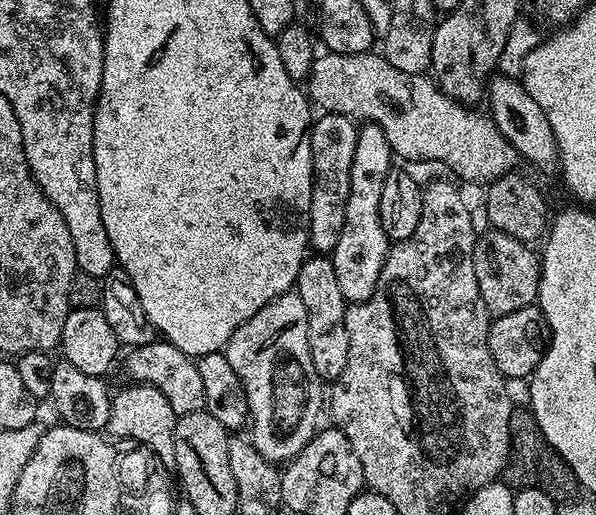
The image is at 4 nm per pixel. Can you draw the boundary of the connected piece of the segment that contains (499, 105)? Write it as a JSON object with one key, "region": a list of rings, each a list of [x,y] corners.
{"region":[[[496,72],[488,79],[486,87],[486,107],[492,123],[514,144],[514,148],[520,153],[525,163],[537,166],[544,174],[557,173],[560,165],[560,153],[558,152],[558,140],[554,140],[554,130],[550,128],[550,120],[546,120],[546,112],[534,104],[534,96],[526,92],[523,81],[515,77],[508,77],[503,72]]]}

